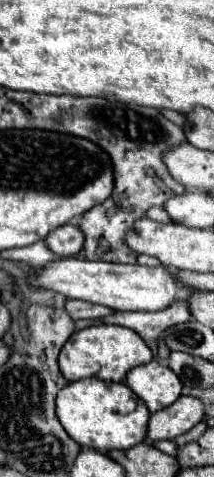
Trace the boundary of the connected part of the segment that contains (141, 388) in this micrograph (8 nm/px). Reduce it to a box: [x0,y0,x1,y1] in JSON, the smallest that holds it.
[125,359,181,413]

